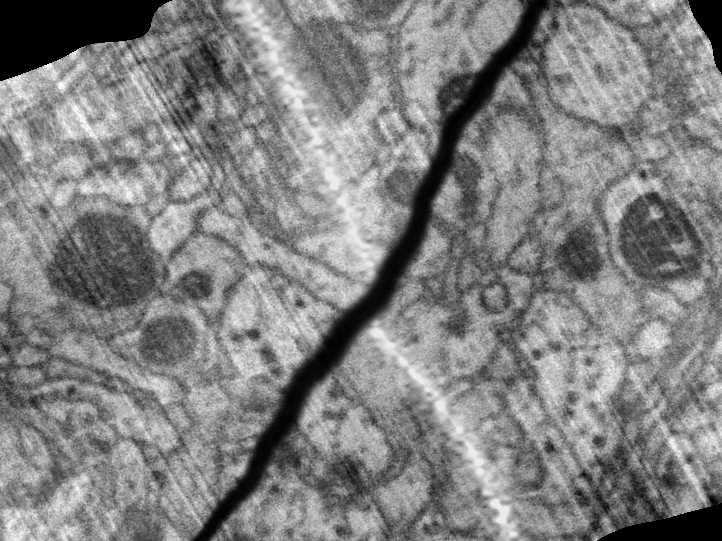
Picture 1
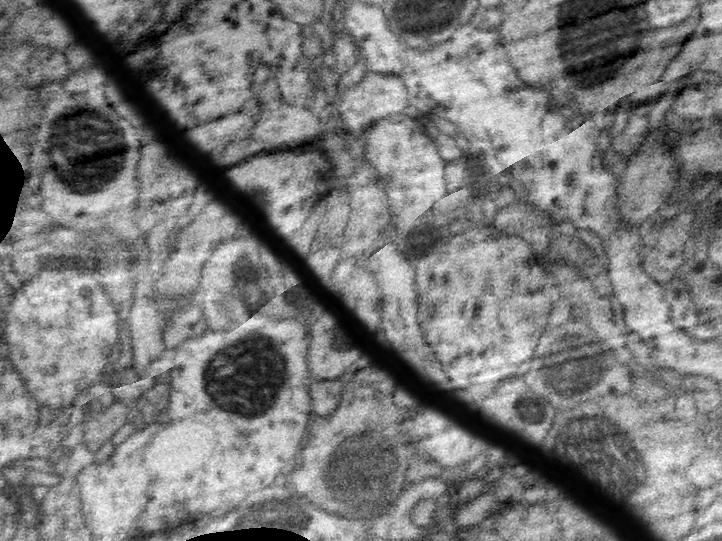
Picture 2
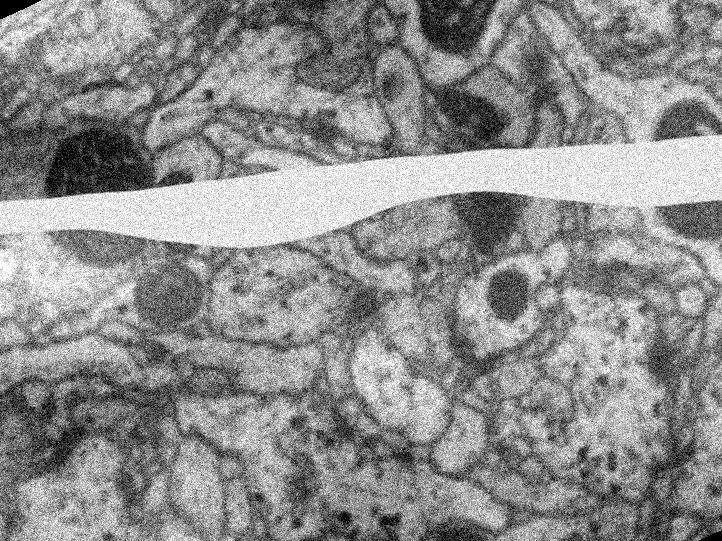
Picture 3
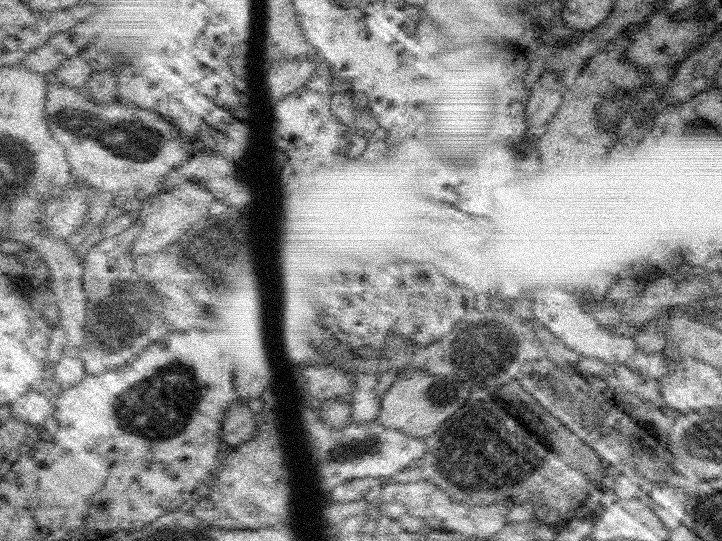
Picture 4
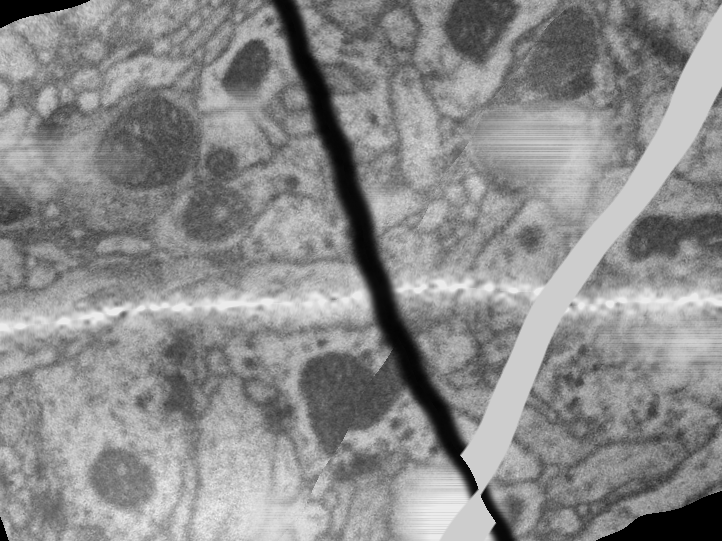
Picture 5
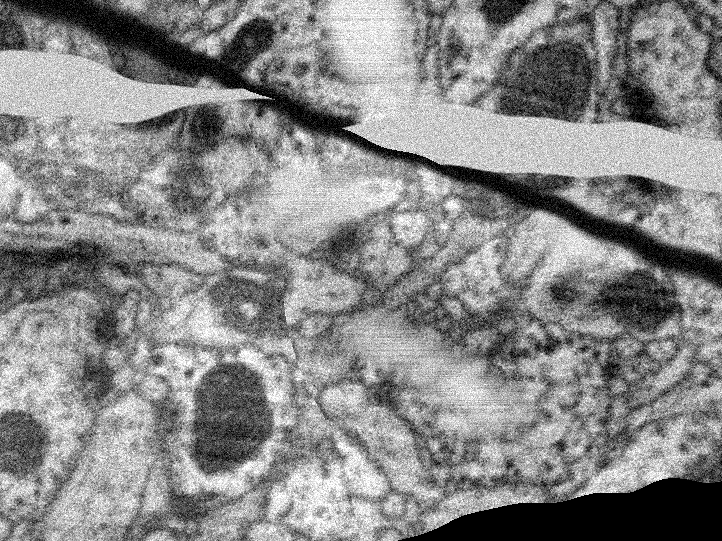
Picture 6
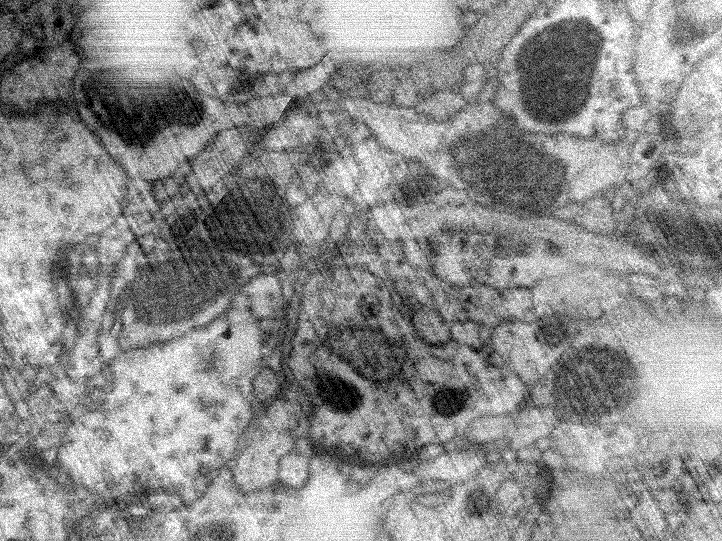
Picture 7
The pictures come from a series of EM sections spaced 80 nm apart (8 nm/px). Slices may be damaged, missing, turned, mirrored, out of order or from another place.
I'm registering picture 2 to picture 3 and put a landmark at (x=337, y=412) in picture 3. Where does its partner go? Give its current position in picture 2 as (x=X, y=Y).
(x=471, y=174)

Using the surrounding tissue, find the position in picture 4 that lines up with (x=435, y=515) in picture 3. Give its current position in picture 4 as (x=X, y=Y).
(x=349, y=26)

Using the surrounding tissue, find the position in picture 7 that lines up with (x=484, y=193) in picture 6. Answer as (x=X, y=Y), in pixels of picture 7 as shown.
(x=264, y=202)

